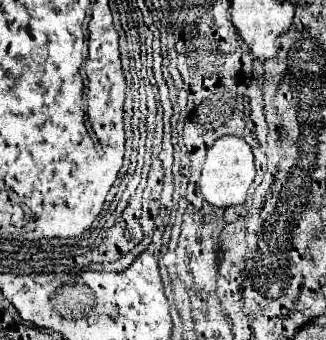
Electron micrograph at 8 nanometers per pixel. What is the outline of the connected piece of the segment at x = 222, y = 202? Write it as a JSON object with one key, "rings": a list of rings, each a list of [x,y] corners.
{"rings":[[[225,135],[213,143],[213,147],[207,151],[201,177],[199,177],[199,189],[205,197],[205,201],[213,207],[231,207],[241,205],[247,197],[247,189],[255,179],[255,165],[253,165],[253,153],[251,147],[235,135]]]}

